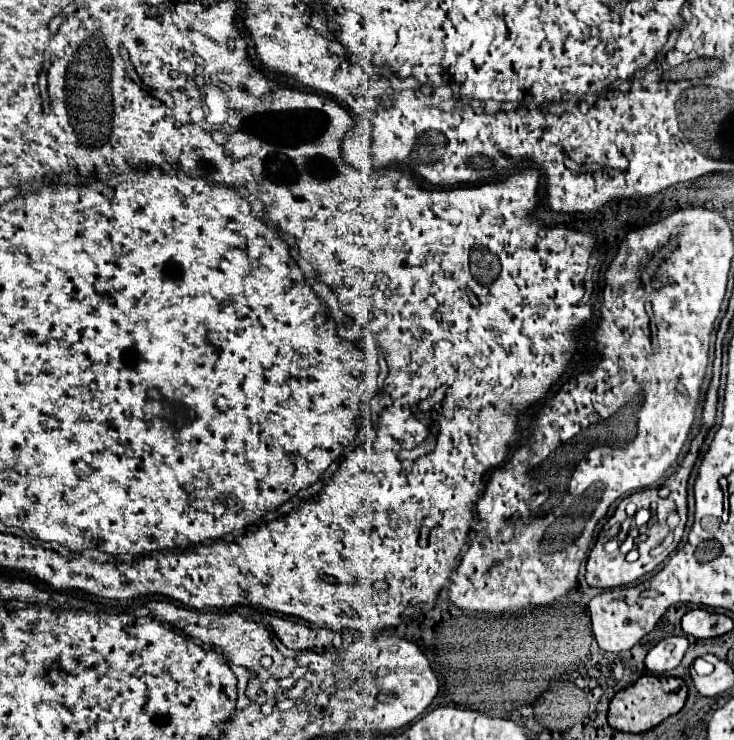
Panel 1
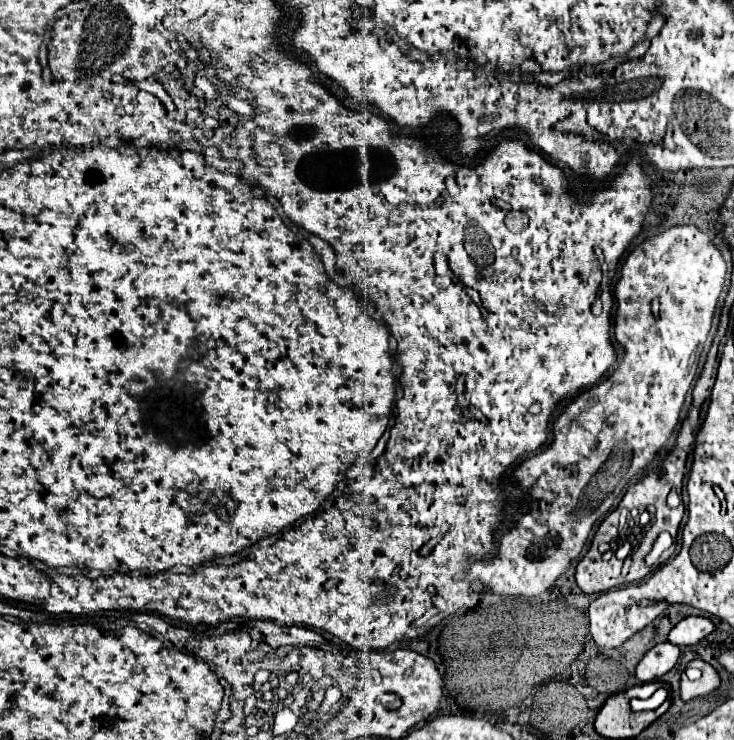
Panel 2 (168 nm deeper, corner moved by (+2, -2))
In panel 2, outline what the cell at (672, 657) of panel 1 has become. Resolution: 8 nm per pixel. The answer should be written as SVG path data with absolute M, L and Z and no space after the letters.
M663 642L653 646L637 664L635 676L639 682L653 682L657 678L661 678L663 674L667 674L675 662L679 660L679 648L673 646L671 642Z

